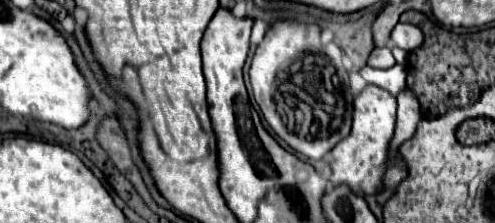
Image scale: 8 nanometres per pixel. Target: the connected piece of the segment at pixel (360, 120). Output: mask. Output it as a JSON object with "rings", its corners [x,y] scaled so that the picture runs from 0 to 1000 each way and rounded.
{"rings":[[[741,377],[725,413],[713,466],[709,601],[669,673],[673,825],[701,825],[713,861],[729,861],[729,870],[758,870],[770,852],[770,798],[782,753],[782,664],[798,574],[798,493],[802,493],[802,448],[782,404]]]}

